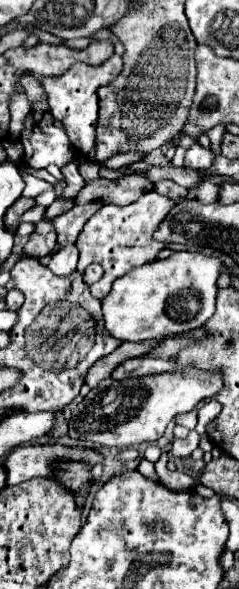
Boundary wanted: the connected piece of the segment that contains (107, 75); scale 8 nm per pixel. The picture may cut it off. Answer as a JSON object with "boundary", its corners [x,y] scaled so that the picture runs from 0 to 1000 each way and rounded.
{"boundary":[[[506,95],[456,98],[439,109],[389,115],[372,109],[305,109],[272,126],[238,132],[180,132],[172,146],[205,163],[213,194],[230,204],[247,204],[272,217],[272,228],[289,231],[289,241],[305,244],[314,258],[339,265],[364,265],[397,251],[397,207],[406,207],[406,149],[456,143],[515,115]]]}

